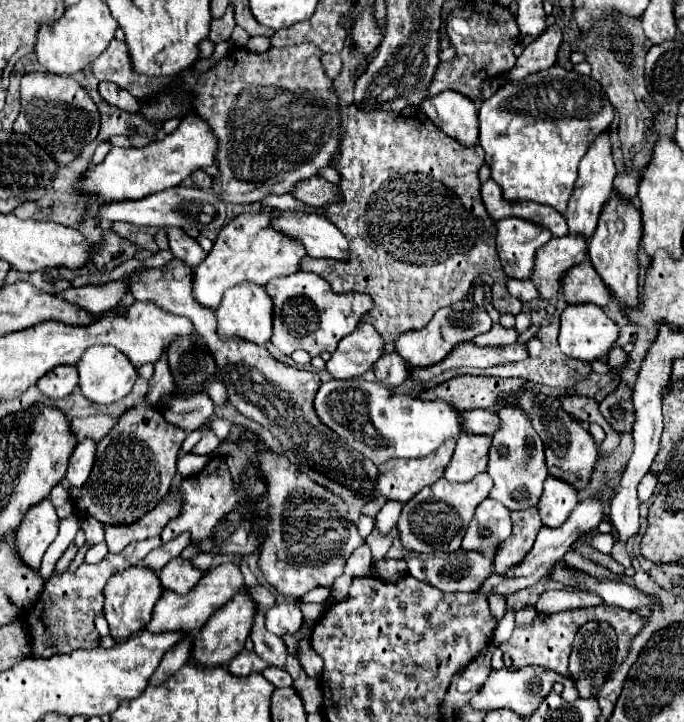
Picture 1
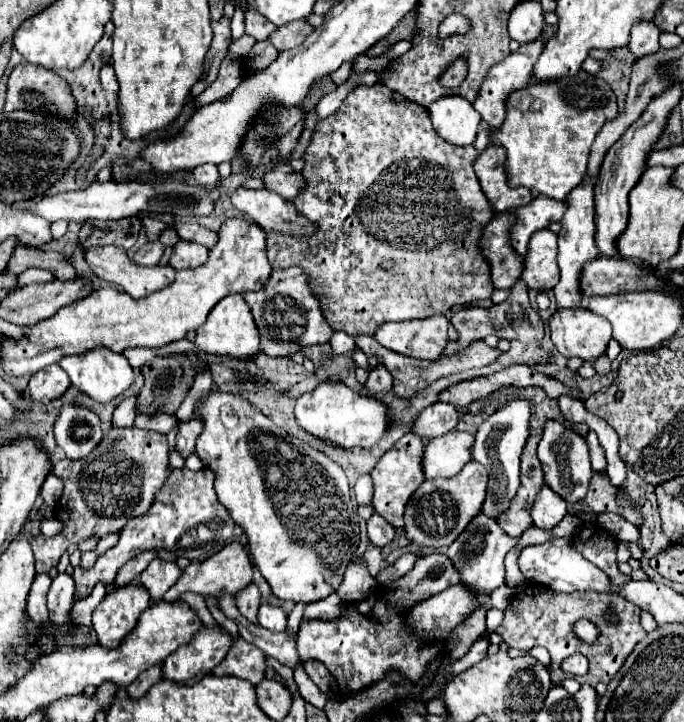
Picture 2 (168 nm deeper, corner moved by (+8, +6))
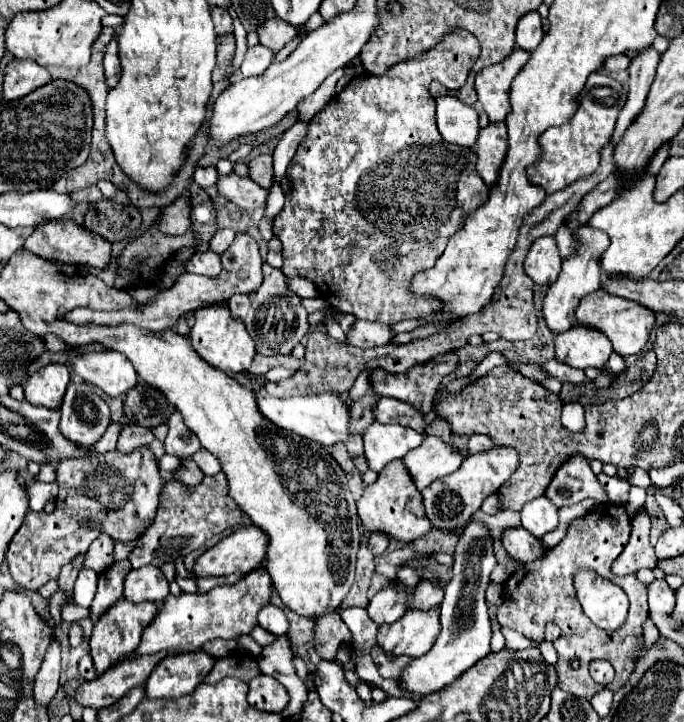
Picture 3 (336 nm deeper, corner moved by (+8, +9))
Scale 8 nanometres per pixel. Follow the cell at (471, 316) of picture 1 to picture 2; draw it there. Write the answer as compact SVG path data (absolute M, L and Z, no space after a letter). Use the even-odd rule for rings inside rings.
M432 316L426 320L412 322L384 322L374 338L384 348L390 348L398 354L420 358L420 360L436 360L440 358L440 350L448 344L448 320L446 316Z

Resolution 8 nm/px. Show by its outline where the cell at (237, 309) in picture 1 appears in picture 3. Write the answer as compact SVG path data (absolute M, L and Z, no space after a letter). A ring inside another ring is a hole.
M210 305L196 309L196 321L190 331L192 347L194 351L212 367L222 369L226 373L244 373L250 369L250 363L254 361L256 349L252 343L252 337L248 335L244 323L240 319L232 319L232 313L228 311L228 305Z

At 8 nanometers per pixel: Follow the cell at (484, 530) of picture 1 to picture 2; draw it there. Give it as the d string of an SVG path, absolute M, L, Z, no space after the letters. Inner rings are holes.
M478 514L468 524L468 530L464 530L464 534L460 534L460 538L456 538L456 542L448 546L446 556L450 558L454 568L460 572L460 578L462 578L460 584L464 584L468 590L474 592L480 608L484 610L492 608L490 596L504 582L504 556L510 548L516 546L516 542L518 538L508 538L508 534L498 526L494 518L488 518L486 514Z

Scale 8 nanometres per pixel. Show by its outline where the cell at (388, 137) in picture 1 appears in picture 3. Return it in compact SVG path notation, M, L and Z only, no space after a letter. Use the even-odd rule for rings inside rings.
M418 57L408 63L394 65L382 77L376 77L370 73L362 73L362 75L354 77L344 87L342 93L334 95L332 101L318 115L314 115L314 119L310 121L310 127L308 127L308 135L298 145L298 151L288 167L288 173L294 181L294 189L286 201L286 207L274 219L274 235L282 243L282 257L284 257L282 273L286 277L304 277L304 279L312 281L318 289L318 295L322 299L326 299L326 303L332 309L336 309L340 313L352 313L356 319L382 321L382 323L394 325L404 319L420 319L420 317L428 317L428 315L436 313L440 309L440 299L432 299L428 295L422 295L422 297L412 295L412 291L410 291L412 277L420 271L426 271L428 267L432 267L436 263L436 259L444 253L446 241L456 231L460 231L460 227L464 227L468 215L472 211L476 211L484 201L488 201L488 195L490 195L490 187L486 187L486 183L480 179L480 175L474 169L476 153L468 147L450 145L440 137L440 133L436 129L436 119L434 119L436 101L428 93L428 85L432 83L432 73L424 67L426 67L424 59Z

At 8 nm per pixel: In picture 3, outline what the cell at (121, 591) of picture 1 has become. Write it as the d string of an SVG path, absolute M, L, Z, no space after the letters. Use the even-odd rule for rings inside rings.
M122 597L108 611L104 611L100 619L96 619L90 637L90 649L92 649L92 659L98 675L102 675L108 667L118 663L122 657L128 657L128 653L132 653L138 647L140 635L144 627L150 625L156 611L158 611L156 603L128 603L128 599Z

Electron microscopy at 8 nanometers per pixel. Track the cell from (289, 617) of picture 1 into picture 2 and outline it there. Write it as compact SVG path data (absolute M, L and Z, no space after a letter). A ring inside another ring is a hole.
M262 604L258 612L258 624L270 632L284 632L286 630L286 612L272 604Z

